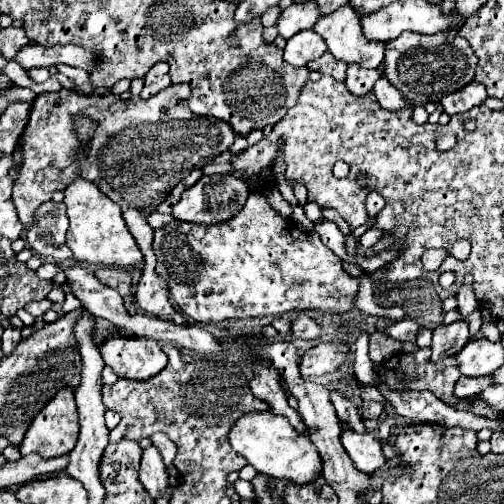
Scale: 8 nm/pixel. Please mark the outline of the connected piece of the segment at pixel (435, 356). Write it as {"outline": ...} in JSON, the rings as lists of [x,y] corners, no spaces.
{"outline":[[[455,321],[451,325],[439,325],[433,331],[433,343],[431,343],[431,361],[439,361],[443,357],[459,353],[469,337],[467,321]]]}

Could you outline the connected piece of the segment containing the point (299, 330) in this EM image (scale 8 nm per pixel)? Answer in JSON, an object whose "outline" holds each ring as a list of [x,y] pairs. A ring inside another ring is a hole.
{"outline":[[[299,311],[297,317],[291,321],[291,335],[301,339],[315,339],[321,335],[321,327],[315,319],[309,317],[307,311]]]}

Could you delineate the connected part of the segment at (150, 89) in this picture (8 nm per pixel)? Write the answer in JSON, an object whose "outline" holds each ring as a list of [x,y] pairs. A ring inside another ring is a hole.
{"outline":[[[157,63],[145,75],[145,85],[143,85],[141,97],[149,99],[149,97],[153,97],[155,93],[163,91],[169,85],[171,85],[171,79],[169,79],[169,67],[167,67],[167,63]]]}

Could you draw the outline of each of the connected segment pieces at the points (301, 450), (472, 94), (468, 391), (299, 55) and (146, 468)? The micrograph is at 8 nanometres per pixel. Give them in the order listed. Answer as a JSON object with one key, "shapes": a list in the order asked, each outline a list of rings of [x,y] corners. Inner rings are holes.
{"shapes":[[[[249,411],[239,417],[227,435],[227,441],[235,453],[247,459],[259,473],[265,473],[275,479],[291,479],[293,483],[309,483],[319,471],[319,453],[311,447],[311,441],[305,433],[297,433],[287,419],[271,411]]],[[[469,83],[463,89],[449,93],[441,99],[441,107],[447,115],[455,115],[455,113],[465,113],[475,105],[481,105],[481,101],[487,97],[485,87],[481,83]]],[[[459,377],[459,383],[455,383],[455,395],[459,397],[473,397],[479,395],[485,387],[493,385],[493,377]]],[[[299,31],[299,35],[293,35],[287,45],[285,45],[285,55],[283,59],[295,67],[309,63],[311,59],[317,59],[327,51],[323,39],[313,31]]],[[[153,445],[143,451],[139,481],[143,483],[143,487],[147,489],[147,493],[149,493],[153,499],[165,495],[165,493],[171,489],[171,485],[169,485],[169,475],[167,475],[167,469],[165,469],[165,465],[163,465],[163,459],[161,459],[157,447],[153,447]]]]}

